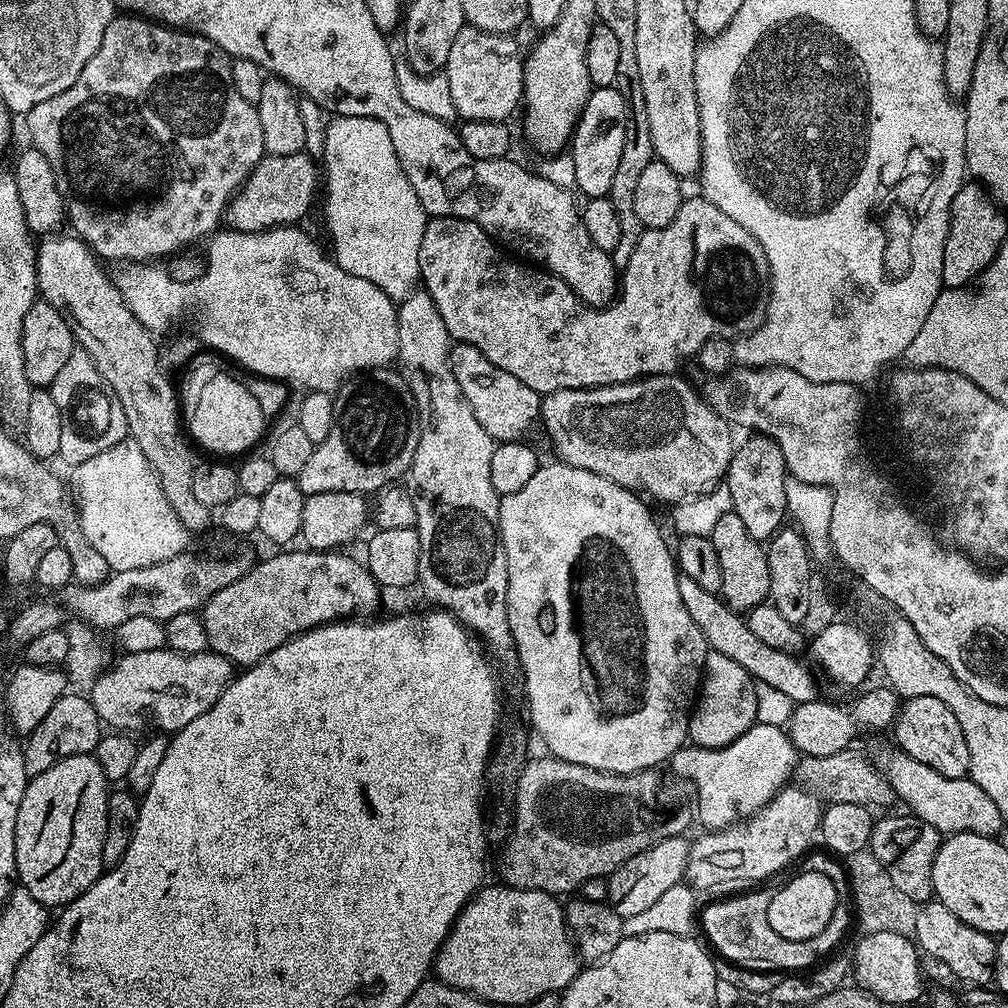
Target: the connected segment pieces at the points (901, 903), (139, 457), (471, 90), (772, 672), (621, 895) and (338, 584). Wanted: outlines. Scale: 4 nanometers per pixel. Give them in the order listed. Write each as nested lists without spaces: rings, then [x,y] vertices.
[[[871,849],[855,851],[846,858],[850,882],[852,884],[851,901],[854,903],[856,926],[863,933],[869,932],[896,932],[910,936],[918,928],[921,914],[921,905],[902,894],[898,886],[894,886],[894,880],[890,878],[887,865],[880,862]]]
[[[124,439],[73,467],[70,473],[82,530],[90,546],[106,558],[112,572],[154,566],[187,549],[184,547],[190,533],[178,522],[174,510],[170,510],[170,502],[166,502],[166,494],[162,494],[162,486],[158,486],[158,478],[138,442]]]
[[[465,26],[454,46],[450,46],[450,58],[446,62],[442,75],[448,80],[450,98],[454,100],[457,117],[464,120],[502,120],[507,121],[512,111],[519,109],[524,97],[524,62],[522,48],[512,41],[511,35],[502,32],[487,32],[471,26]]]
[[[681,574],[678,578],[678,594],[682,594],[682,602],[686,605],[690,618],[694,618],[698,630],[702,630],[711,651],[732,658],[752,675],[753,680],[774,686],[776,690],[786,694],[786,698],[793,705],[817,699],[816,680],[812,677],[811,670],[799,660],[801,657],[766,646],[766,643],[750,631],[747,619],[741,613],[735,612],[717,593],[698,586],[694,578]]]
[[[671,836],[646,850],[634,854],[630,862],[622,862],[618,870],[608,877],[607,903],[611,904],[619,916],[633,916],[641,910],[647,910],[670,886],[681,883],[688,870],[689,841],[684,836]]]
[[[280,550],[277,556],[272,556],[269,560],[264,560],[261,564],[253,563],[243,576],[237,578],[234,582],[230,582],[230,586],[224,586],[222,590],[218,590],[218,594],[214,594],[207,600],[202,609],[202,619],[204,621],[204,630],[208,639],[209,649],[217,652],[222,658],[226,658],[233,666],[247,666],[256,664],[266,654],[270,654],[270,650],[278,650],[278,646],[282,646],[287,640],[293,636],[301,636],[303,632],[308,632],[311,628],[317,628],[323,624],[331,624],[341,618],[368,618],[373,615],[372,612],[380,604],[380,595],[382,589],[376,580],[368,572],[367,563],[355,560],[352,556],[343,556],[345,553],[340,550],[330,552],[313,552],[311,550],[303,550],[304,552],[288,552],[292,550]]]

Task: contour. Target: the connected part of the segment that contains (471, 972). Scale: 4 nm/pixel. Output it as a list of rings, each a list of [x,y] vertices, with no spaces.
[[[481,887],[452,923],[434,965],[435,975],[444,984],[472,992],[483,1000],[504,1004],[531,1005],[542,994],[563,993],[570,981],[581,971],[582,961],[576,951],[568,922],[564,919],[564,904],[549,892],[529,888]]]

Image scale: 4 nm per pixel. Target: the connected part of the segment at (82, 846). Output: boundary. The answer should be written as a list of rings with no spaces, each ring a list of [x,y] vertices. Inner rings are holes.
[[[95,755],[71,756],[62,758],[50,770],[31,777],[26,786],[26,794],[22,794],[22,806],[18,806],[18,830],[14,830],[14,854],[16,855],[16,878],[19,887],[25,888],[38,902],[42,902],[49,910],[60,910],[77,900],[86,889],[95,882],[105,871],[104,839],[106,838],[106,822],[108,821],[108,798],[110,795],[110,782],[102,774],[102,766],[98,766]]]

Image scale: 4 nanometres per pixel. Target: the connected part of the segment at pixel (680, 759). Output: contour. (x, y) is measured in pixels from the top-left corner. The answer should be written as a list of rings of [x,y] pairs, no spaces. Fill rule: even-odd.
[[[756,722],[734,742],[721,748],[710,749],[695,746],[679,748],[672,755],[670,767],[672,767],[673,777],[681,776],[682,779],[692,783],[692,788],[696,791],[694,812],[698,820],[705,824],[703,827],[708,830],[719,830],[729,828],[731,824],[739,824],[740,821],[747,820],[749,816],[764,808],[780,792],[781,788],[791,781],[796,765],[799,764],[799,757],[800,753],[783,727]]]

